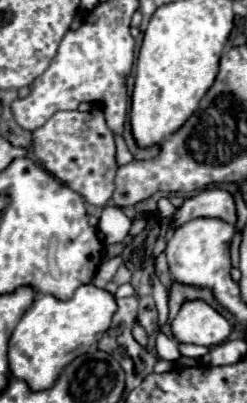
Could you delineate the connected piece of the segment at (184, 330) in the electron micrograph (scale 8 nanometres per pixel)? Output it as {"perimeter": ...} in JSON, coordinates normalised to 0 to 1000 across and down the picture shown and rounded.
{"perimeter":[[[818,744],[753,749],[721,784],[688,799],[688,824],[713,849],[874,859],[923,844],[931,799]]]}

